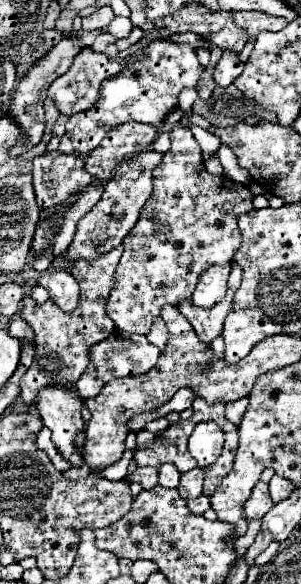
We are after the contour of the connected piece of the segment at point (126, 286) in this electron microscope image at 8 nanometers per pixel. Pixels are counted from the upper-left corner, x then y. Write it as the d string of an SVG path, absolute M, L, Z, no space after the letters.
M173 126L169 138L171 148L163 154L161 164L153 170L153 194L149 202L145 202L137 226L133 226L129 238L123 242L123 256L115 270L115 284L105 304L107 316L119 330L129 334L147 334L153 318L161 314L163 304L175 306L181 300L191 298L197 278L203 270L213 264L223 266L233 260L233 254L241 246L237 218L241 212L249 212L253 208L253 194L249 194L247 186L213 176L205 170L199 144L195 142L189 128Z

